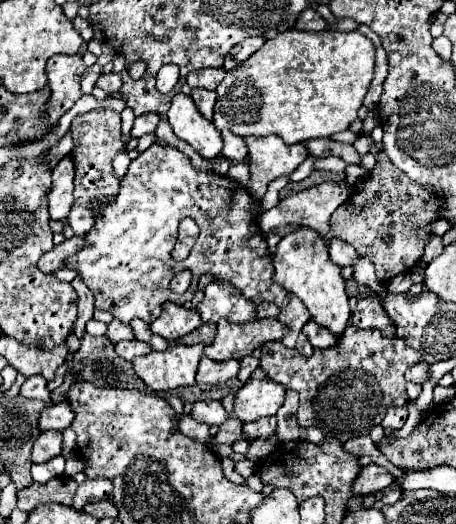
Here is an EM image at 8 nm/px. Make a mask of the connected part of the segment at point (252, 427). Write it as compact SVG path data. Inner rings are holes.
M276 417L246 423L244 433L248 435L248 439L268 439L276 433Z

